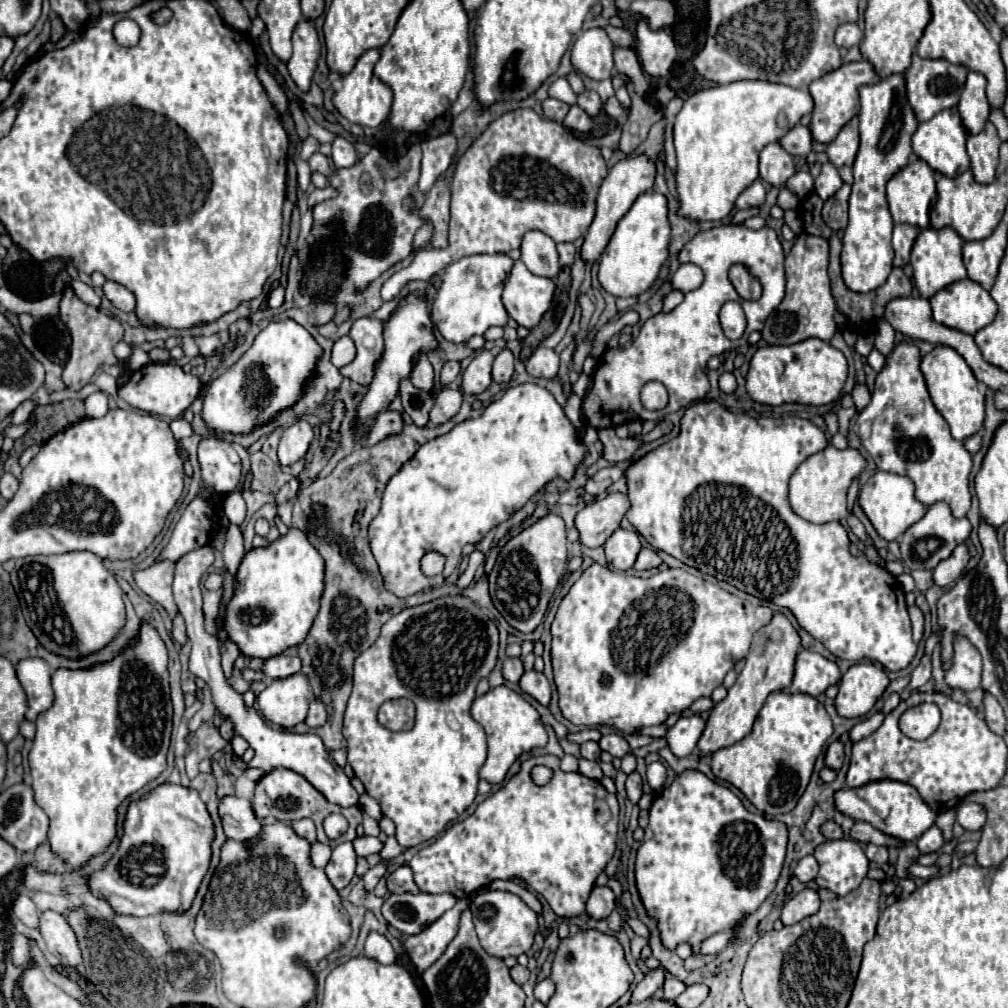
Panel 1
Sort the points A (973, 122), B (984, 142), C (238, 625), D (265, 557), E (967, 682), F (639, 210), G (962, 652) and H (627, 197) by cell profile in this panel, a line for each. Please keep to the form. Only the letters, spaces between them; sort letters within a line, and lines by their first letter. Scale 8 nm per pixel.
A
B
C D
E G
F
H

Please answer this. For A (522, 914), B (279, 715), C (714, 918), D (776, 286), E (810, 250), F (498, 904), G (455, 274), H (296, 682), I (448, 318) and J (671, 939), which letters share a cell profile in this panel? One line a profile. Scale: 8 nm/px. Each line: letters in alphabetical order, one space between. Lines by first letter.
A F
B H
C J
D
E
G I

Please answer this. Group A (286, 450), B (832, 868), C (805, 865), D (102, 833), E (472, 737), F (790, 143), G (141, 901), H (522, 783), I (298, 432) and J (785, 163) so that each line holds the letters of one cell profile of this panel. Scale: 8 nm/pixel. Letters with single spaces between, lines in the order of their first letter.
A I
B
C
D
E
F
G
H
J

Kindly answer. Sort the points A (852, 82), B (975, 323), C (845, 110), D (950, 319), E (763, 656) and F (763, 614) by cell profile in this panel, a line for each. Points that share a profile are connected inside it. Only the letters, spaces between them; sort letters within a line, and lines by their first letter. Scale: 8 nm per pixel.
A C
B D
E
F

